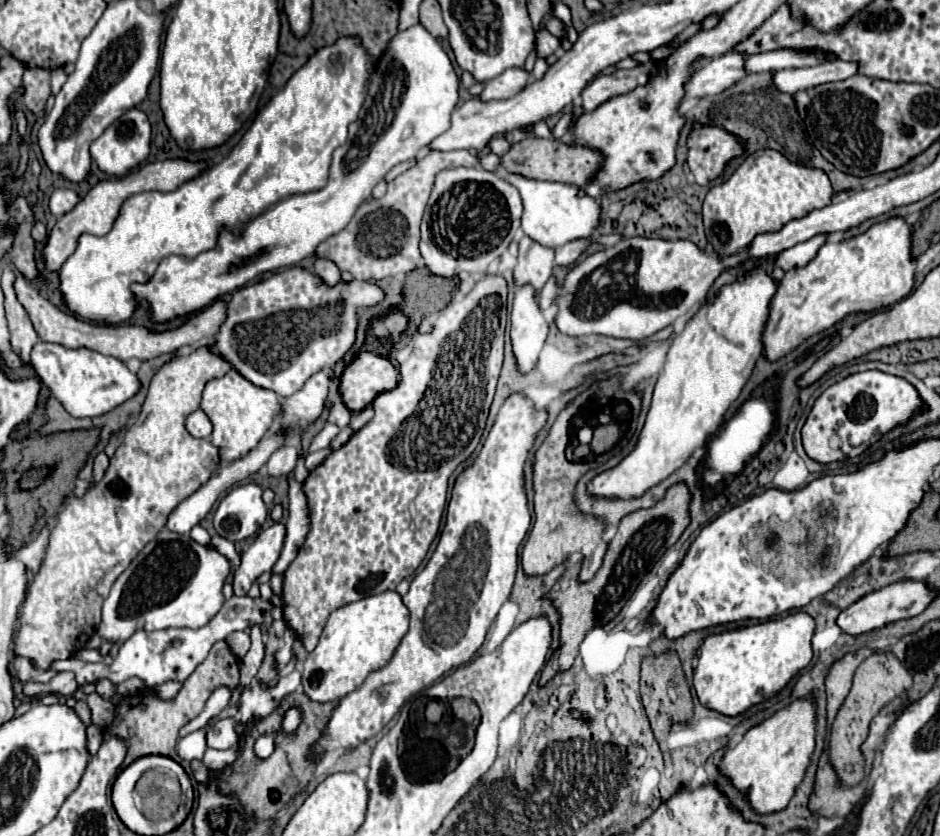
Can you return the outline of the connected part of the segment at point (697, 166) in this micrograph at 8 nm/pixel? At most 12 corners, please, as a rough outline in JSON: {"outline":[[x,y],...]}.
{"outline":[[694,122],[688,166],[708,186],[746,152],[722,126]]}

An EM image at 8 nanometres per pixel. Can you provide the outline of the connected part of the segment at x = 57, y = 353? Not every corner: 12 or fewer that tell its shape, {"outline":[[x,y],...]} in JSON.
{"outline":[[38,340],[32,366],[76,418],[102,416],[142,382],[114,356]]}

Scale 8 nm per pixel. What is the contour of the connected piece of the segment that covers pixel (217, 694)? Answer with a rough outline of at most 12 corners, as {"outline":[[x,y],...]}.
{"outline":[[216,688],[198,718],[180,730],[180,738],[188,732],[208,726],[212,718],[228,706],[232,692]]}

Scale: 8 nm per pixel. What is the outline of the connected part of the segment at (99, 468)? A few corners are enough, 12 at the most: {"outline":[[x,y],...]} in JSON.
{"outline":[[104,452],[94,458],[94,476],[90,484],[102,478],[108,456]]}

